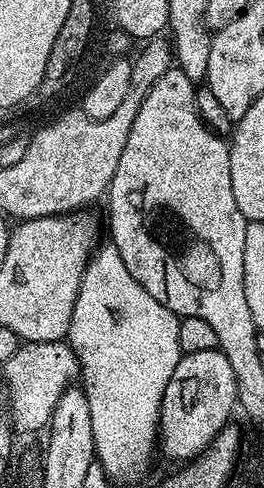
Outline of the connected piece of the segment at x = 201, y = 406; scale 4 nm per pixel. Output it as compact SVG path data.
M199 350L199 354L184 354L182 355L179 366L175 366L175 374L171 374L171 382L167 382L167 390L163 394L163 402L161 403L161 422L159 425L159 448L163 453L166 452L173 460L181 460L177 462L188 462L194 460L202 450L209 447L209 443L215 438L215 434L219 434L219 430L223 430L225 424L230 423L229 416L238 407L237 403L237 387L235 386L235 373L231 370L231 362L225 356L225 353L220 350Z

